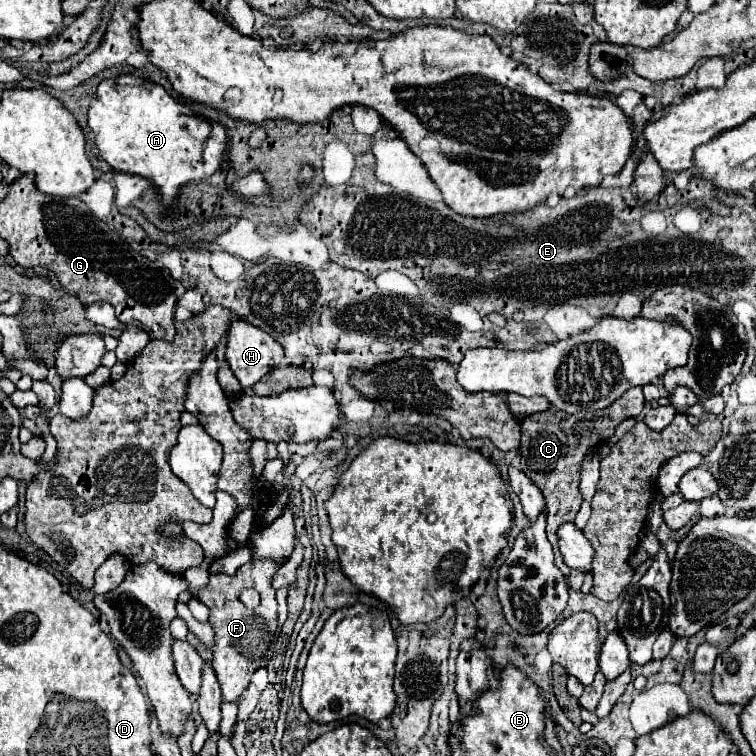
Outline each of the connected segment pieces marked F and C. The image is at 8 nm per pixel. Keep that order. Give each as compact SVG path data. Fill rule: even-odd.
M262 558L250 560L242 564L234 576L228 574L210 574L208 586L200 592L200 600L210 608L210 624L216 632L216 648L212 666L216 670L222 698L226 702L236 702L242 690L250 684L250 676L268 664L272 658L270 644L274 642L274 632L278 630L278 606L276 606L276 592L272 588L274 574L284 566L284 562ZM244 588L258 590L262 602L256 610L244 608L240 602L240 594Z
M630 388L612 408L604 408L600 412L592 412L588 418L578 418L568 414L568 428L562 430L562 412L556 408L550 408L546 412L540 412L536 416L528 416L522 420L522 442L520 442L520 456L522 456L522 472L542 490L546 498L546 514L548 514L548 540L554 548L554 564L568 574L570 568L564 564L560 550L558 550L558 536L556 530L564 522L572 522L576 518L576 512L582 504L582 496L578 492L578 468L582 458L596 448L600 442L608 440L616 426L632 416L638 416L644 408L644 396L642 388Z

